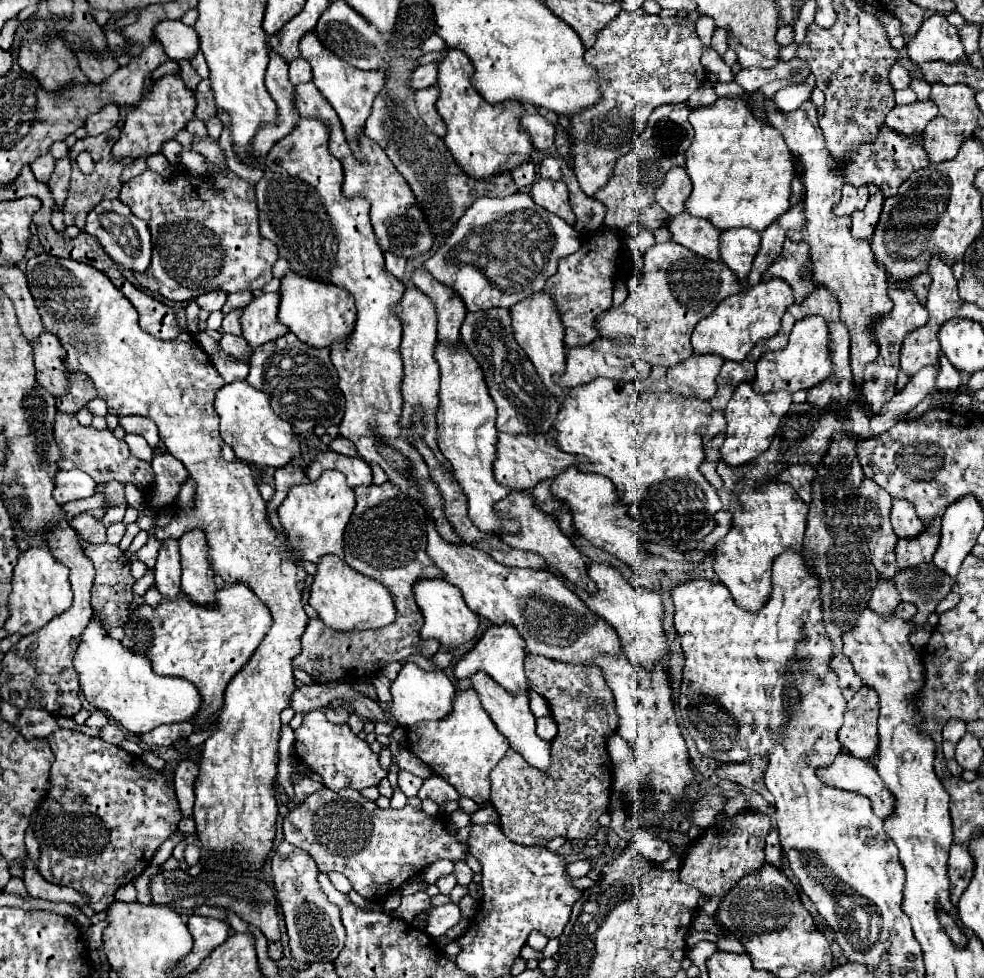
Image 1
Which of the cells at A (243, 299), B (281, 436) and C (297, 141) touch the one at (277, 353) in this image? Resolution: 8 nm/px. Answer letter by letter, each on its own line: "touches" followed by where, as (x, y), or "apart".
A: apart
B: touches (271, 407)
C: touches (338, 385)

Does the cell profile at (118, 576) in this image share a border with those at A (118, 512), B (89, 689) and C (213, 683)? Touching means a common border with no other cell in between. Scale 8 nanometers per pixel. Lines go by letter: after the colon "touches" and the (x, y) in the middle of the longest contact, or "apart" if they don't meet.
A: apart
B: touches (100, 621)
C: touches (129, 617)

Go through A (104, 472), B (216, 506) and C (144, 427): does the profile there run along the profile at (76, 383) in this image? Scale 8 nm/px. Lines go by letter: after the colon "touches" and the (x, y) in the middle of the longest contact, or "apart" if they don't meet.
A: touches (66, 413)
B: touches (90, 379)
C: apart

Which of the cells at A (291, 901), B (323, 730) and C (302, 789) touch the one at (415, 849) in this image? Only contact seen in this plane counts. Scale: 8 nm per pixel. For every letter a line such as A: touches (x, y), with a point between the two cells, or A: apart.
A: touches (305, 852)
B: touches (341, 789)
C: touches (310, 794)

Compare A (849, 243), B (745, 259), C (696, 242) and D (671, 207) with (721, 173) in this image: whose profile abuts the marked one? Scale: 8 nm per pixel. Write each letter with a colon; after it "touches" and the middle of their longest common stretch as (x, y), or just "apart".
A: touches (781, 135)
B: touches (741, 227)
C: touches (703, 219)
D: touches (691, 187)

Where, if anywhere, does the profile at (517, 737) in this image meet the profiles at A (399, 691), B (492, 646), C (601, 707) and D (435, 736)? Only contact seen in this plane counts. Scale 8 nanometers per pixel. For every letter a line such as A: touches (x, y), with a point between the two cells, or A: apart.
A: apart
B: touches (497, 683)
C: touches (530, 763)
D: touches (490, 717)

